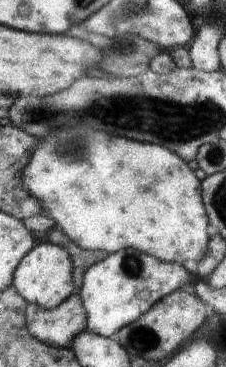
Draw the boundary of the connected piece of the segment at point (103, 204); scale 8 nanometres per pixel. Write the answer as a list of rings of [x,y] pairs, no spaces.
[[[53,128],[53,133],[44,135],[35,150],[31,152],[31,158],[27,160],[21,180],[25,184],[25,190],[39,200],[43,206],[43,214],[55,221],[55,226],[61,229],[79,248],[85,250],[100,250],[108,253],[122,251],[121,248],[135,248],[145,254],[151,254],[157,260],[175,264],[185,264],[189,260],[198,262],[207,254],[210,237],[207,233],[207,225],[210,223],[203,204],[201,182],[195,177],[194,171],[188,165],[188,162],[175,154],[169,152],[167,148],[155,146],[155,144],[141,144],[138,140],[131,140],[125,137],[113,138],[113,134],[107,132],[97,132],[97,130],[85,130],[85,128],[75,128],[75,130],[65,130],[65,128]]]

